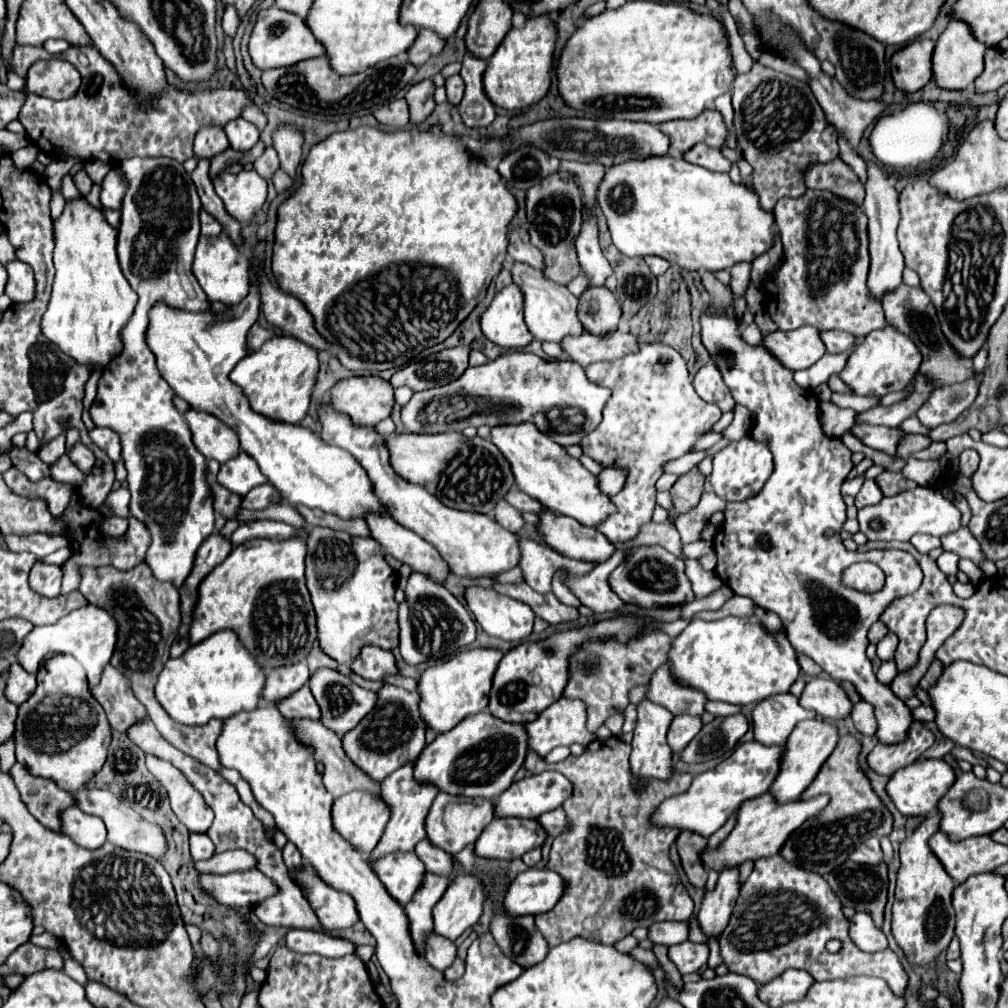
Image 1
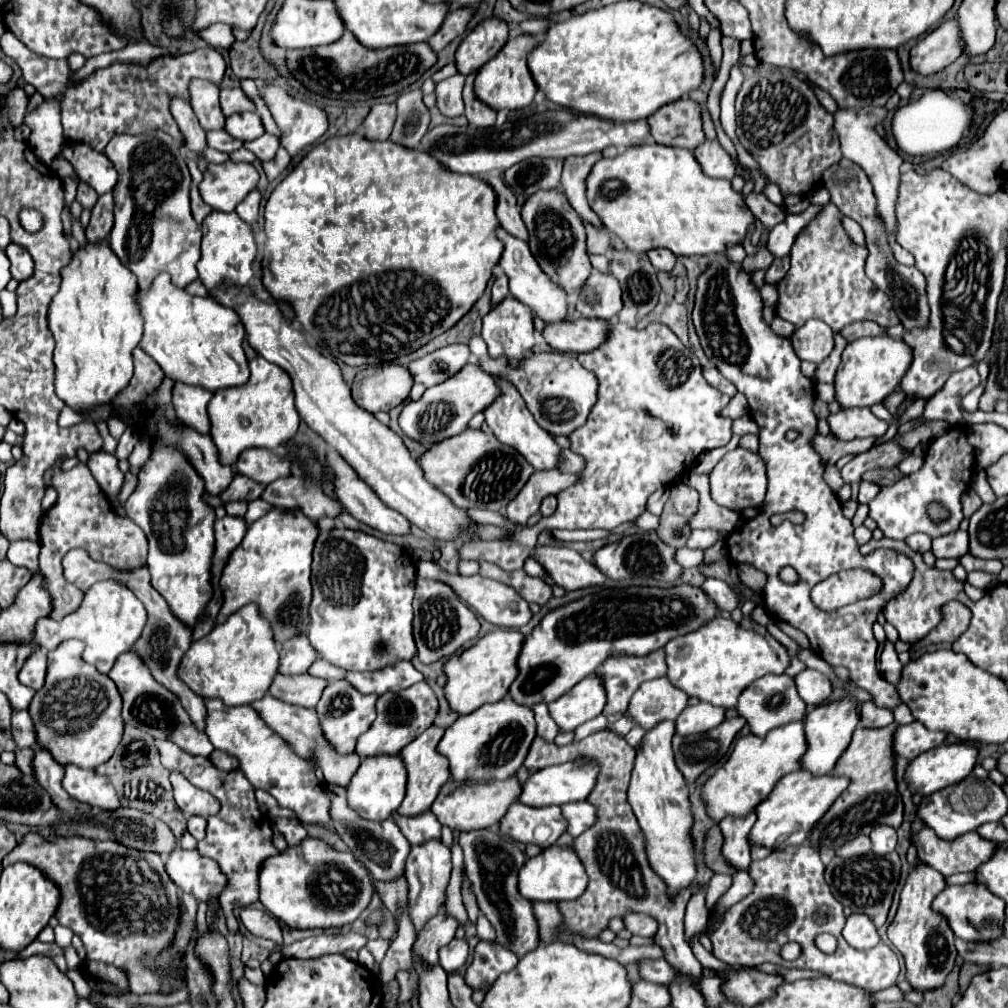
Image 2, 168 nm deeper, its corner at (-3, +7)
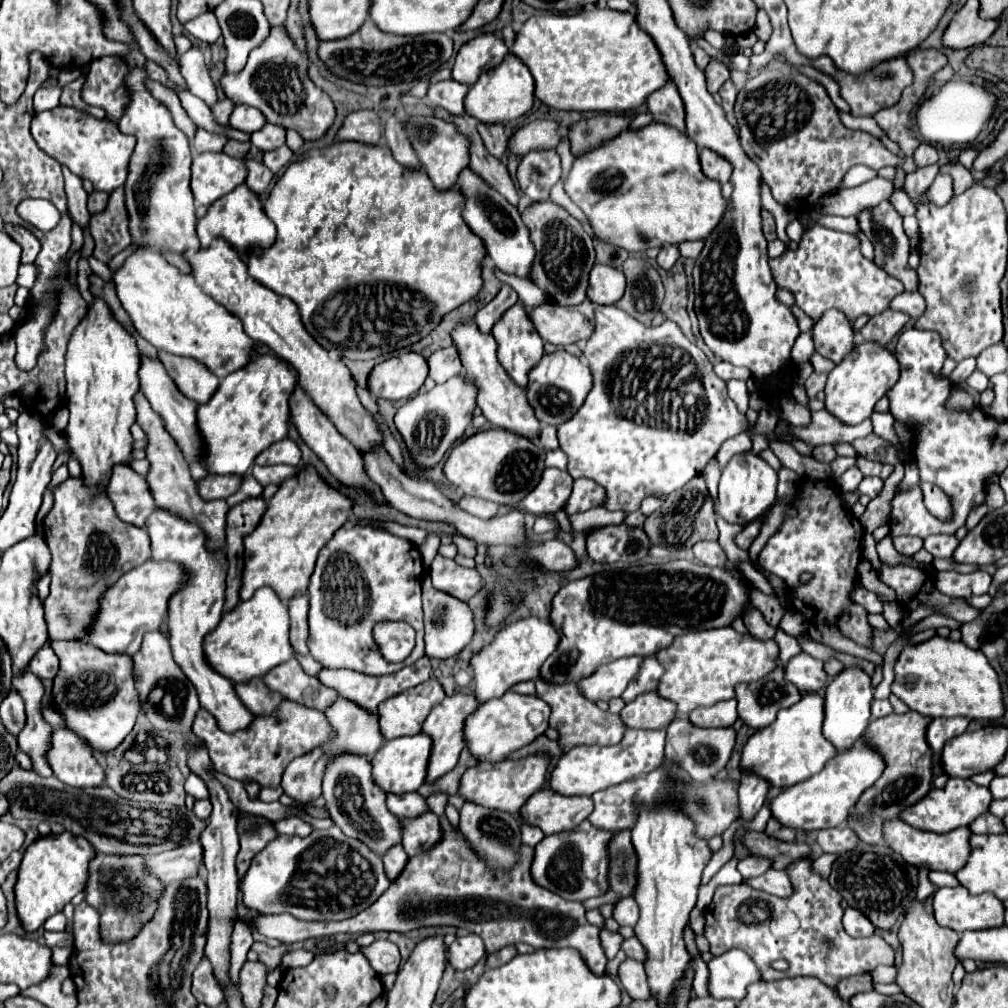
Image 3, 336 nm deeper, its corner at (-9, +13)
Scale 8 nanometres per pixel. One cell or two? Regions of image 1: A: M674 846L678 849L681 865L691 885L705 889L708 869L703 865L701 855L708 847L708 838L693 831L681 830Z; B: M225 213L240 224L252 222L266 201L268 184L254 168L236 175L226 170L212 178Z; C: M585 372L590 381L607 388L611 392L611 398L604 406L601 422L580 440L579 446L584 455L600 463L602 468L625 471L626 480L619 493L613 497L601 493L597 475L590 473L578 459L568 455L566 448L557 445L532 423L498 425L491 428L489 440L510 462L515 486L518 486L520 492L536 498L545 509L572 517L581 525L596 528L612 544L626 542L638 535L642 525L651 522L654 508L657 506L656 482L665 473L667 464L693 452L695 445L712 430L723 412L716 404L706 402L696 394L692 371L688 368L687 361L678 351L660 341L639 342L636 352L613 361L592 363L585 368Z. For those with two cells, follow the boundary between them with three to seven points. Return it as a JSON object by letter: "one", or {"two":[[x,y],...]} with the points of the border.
{"A":"one","B":"one","C":{"two":[[609,497],[613,510],[595,527]]}}

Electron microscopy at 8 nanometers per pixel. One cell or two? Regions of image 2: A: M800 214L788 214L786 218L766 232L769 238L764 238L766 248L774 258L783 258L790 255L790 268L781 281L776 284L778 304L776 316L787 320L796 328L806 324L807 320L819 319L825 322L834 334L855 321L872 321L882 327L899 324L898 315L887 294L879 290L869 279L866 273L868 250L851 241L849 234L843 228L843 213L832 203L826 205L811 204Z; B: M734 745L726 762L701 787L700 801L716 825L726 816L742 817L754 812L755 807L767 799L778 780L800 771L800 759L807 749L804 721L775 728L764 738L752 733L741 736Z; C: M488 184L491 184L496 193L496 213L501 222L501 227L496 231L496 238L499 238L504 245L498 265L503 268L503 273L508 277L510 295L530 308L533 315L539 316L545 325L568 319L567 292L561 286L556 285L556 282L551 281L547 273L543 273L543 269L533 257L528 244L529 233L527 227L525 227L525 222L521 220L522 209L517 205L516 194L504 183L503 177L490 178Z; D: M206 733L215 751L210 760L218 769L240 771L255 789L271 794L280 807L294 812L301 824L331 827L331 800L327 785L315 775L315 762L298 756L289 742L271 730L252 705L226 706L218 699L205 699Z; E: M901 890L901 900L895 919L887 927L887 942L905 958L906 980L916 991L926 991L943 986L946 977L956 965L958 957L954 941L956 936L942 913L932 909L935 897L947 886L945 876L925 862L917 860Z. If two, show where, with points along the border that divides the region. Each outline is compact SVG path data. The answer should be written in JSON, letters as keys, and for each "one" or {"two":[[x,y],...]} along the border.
{"A":{"two":[[822,205],[794,237],[789,250],[790,254]]},"B":"one","C":{"two":[[501,227],[514,235],[527,242]]},"D":{"two":[[215,749],[229,754],[237,762],[238,770]]},"E":"one"}

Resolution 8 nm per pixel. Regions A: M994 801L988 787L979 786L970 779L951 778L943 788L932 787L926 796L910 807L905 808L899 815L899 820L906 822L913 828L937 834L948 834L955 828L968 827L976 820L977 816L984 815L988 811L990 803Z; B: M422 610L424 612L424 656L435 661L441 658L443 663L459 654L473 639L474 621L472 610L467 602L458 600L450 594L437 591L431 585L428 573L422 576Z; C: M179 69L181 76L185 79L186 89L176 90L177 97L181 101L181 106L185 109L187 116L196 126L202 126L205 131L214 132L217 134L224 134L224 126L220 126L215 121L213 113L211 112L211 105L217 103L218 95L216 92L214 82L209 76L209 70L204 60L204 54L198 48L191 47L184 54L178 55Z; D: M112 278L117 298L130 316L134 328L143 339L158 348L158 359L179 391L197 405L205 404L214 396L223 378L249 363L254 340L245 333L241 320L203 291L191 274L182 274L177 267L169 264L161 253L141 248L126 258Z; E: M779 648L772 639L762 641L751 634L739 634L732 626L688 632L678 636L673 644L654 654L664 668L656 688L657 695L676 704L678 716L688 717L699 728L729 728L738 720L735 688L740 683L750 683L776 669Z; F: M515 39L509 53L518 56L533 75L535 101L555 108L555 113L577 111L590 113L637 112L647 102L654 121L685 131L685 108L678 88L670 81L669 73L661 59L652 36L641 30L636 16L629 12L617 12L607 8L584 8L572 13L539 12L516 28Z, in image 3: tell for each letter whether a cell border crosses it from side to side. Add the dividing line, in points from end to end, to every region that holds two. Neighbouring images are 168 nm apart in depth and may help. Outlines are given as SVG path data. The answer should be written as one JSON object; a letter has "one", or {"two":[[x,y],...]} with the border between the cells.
{"A":"one","B":"one","C":{"two":[[186,89],[200,97],[210,106]]},"D":{"two":[[158,350],[196,359],[221,379]]},"E":{"two":[[734,699],[729,698],[716,701],[711,705],[696,707],[688,716]]},"F":{"two":[[669,81],[654,91],[646,100]]}}

